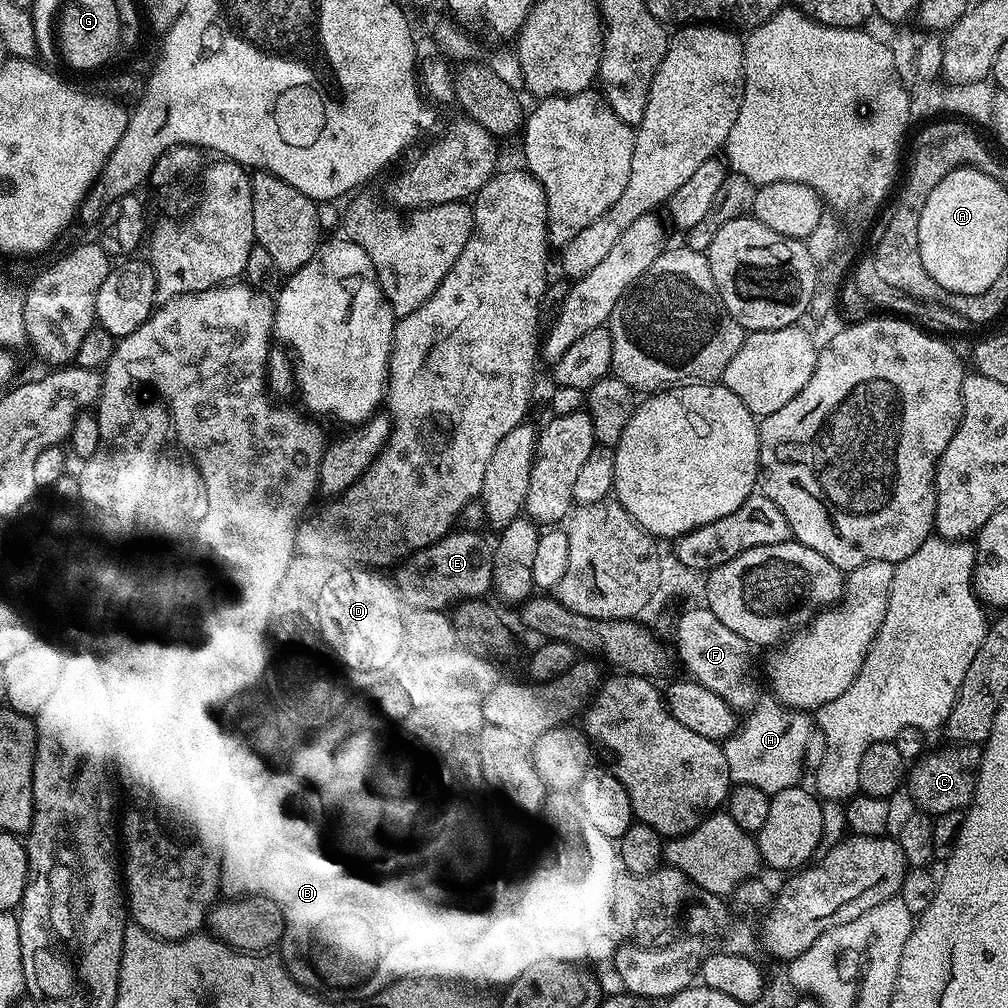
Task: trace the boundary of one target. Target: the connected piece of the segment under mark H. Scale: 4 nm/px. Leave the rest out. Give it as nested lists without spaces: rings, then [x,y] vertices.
[[[761,695],[751,708],[744,728],[723,741],[726,764],[736,784],[758,786],[766,793],[795,788],[806,769],[806,748],[814,731],[814,720],[807,711],[790,708],[780,703],[775,695]]]

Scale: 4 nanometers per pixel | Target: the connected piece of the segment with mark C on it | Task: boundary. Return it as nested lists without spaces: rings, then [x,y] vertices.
[[[965,743],[948,747],[952,748],[940,748],[937,752],[925,751],[924,755],[911,765],[906,776],[906,788],[907,791],[912,791],[912,796],[916,799],[915,807],[933,817],[967,809],[976,789],[976,773],[980,771],[979,747]]]

